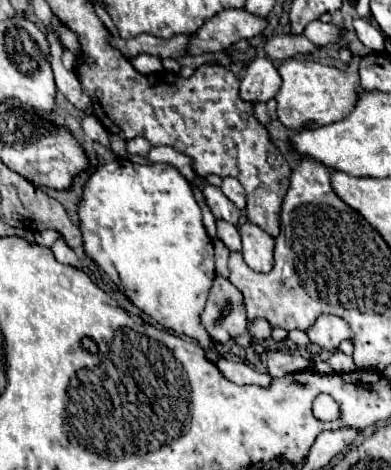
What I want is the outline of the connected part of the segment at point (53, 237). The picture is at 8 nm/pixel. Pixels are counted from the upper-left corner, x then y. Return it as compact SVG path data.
M40 231L34 235L36 237L36 243L42 245L42 247L52 247L52 243L56 243L58 239L62 239L62 233L58 231Z

